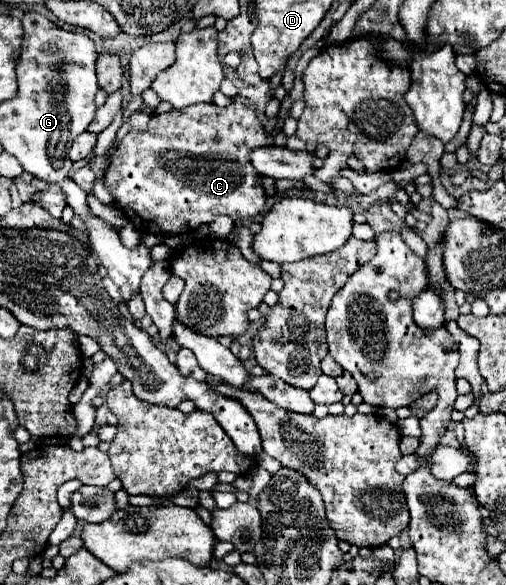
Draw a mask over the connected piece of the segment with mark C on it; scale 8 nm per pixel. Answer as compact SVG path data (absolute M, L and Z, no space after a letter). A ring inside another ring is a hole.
M232 101L228 107L218 107L214 103L198 103L194 107L186 107L186 109L172 109L170 113L162 113L162 115L152 115L148 129L146 131L130 131L118 145L118 151L106 171L104 177L104 185L110 189L110 193L116 197L116 207L136 225L136 229L142 235L154 233L154 235L182 235L182 233L190 233L194 229L198 229L198 225L202 223L210 223L214 217L218 215L228 215L234 221L242 221L242 219L250 219L256 217L264 211L266 207L266 193L262 189L262 175L258 175L258 171L254 171L252 163L250 163L250 151L258 149L258 147L272 147L274 145L274 137L270 133L266 133L264 125L260 123L258 115L254 113L254 109L250 109L248 105L244 105L242 101ZM208 151L216 151L214 157L208 155Z

